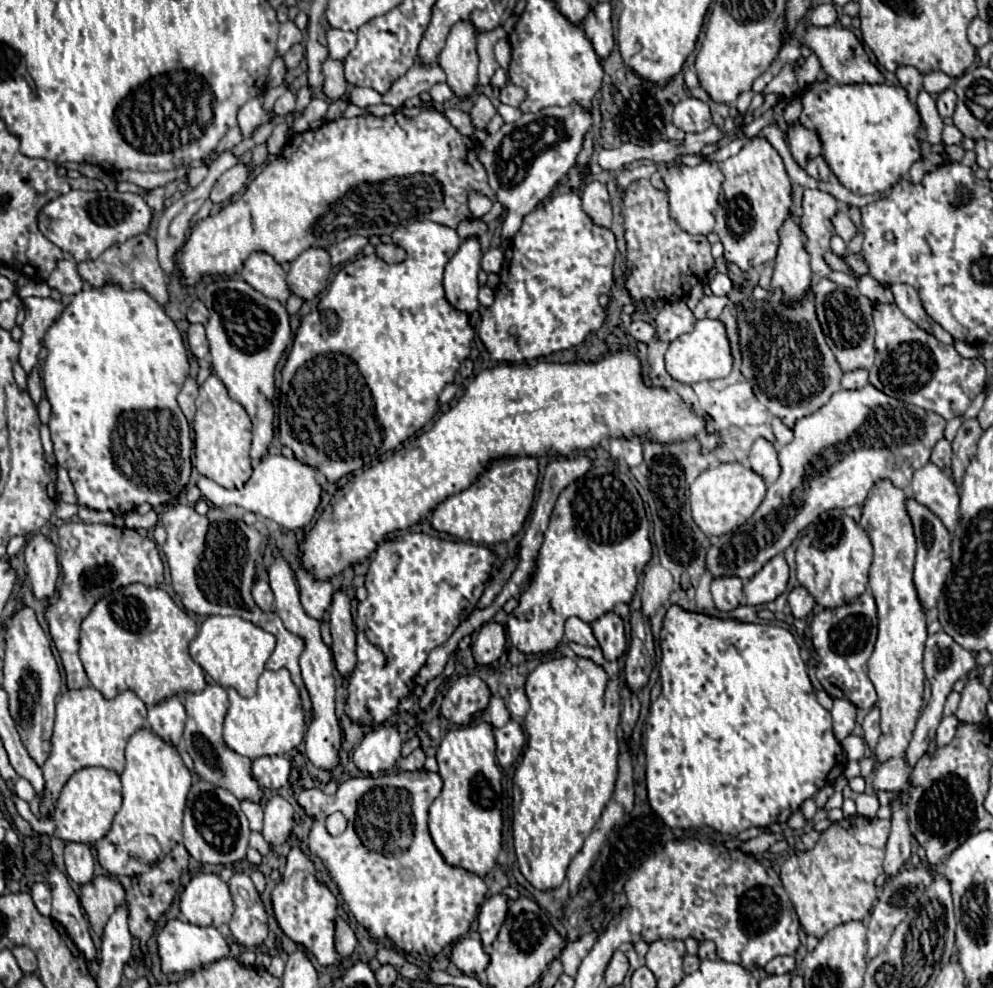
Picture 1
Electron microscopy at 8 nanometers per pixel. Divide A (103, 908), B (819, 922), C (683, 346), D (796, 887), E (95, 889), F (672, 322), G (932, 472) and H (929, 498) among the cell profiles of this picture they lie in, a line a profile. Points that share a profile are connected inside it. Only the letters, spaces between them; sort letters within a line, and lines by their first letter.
A E
B D
C
F
G H

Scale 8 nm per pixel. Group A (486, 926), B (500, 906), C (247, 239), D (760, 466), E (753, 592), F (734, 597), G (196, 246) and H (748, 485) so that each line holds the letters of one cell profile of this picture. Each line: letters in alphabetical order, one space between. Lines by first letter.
A B
C G
D
E
F
H

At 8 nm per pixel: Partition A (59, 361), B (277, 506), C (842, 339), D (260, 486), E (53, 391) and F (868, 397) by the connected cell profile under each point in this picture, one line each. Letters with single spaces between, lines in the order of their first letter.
A E
B D
C
F

